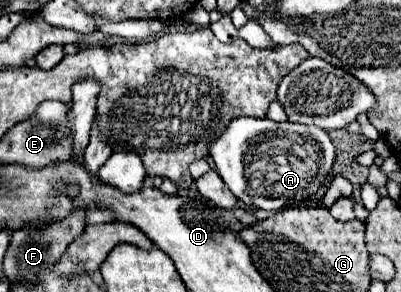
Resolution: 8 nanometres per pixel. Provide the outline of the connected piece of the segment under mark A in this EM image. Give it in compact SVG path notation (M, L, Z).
M236 118L228 124L226 132L212 142L210 158L214 160L216 172L222 176L224 184L232 194L246 206L262 208L266 212L278 212L280 208L298 204L318 192L322 178L326 178L336 160L336 148L328 132L316 126L304 126L294 122L272 122L268 118Z

